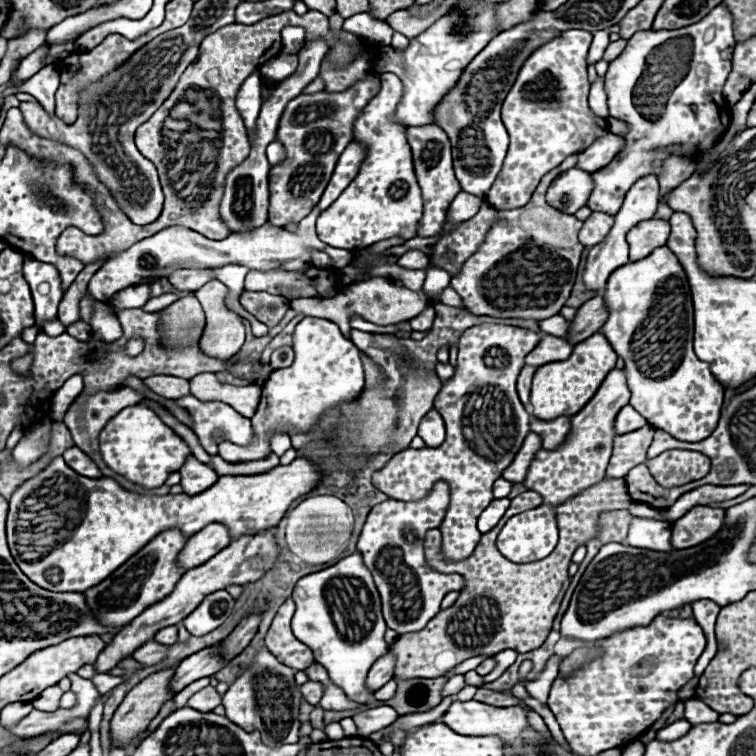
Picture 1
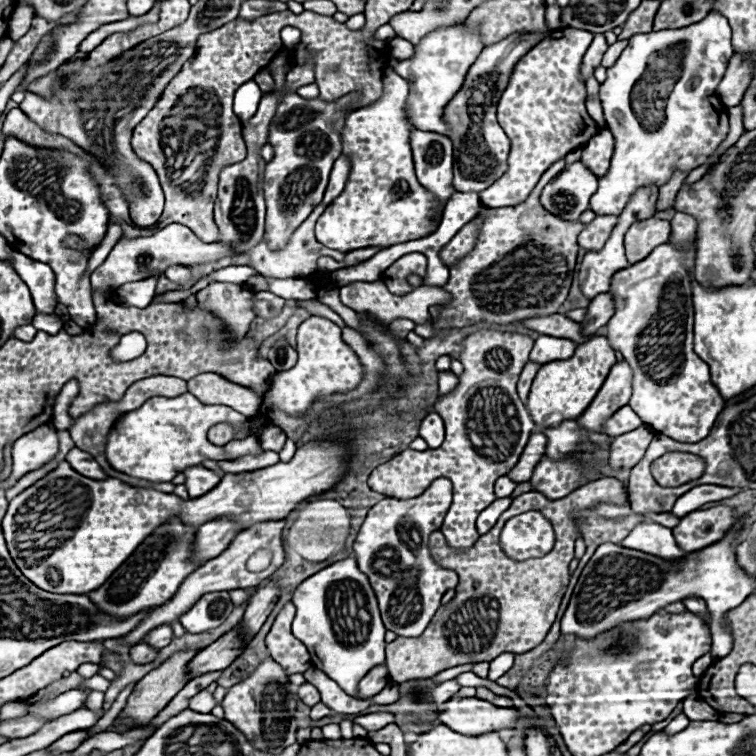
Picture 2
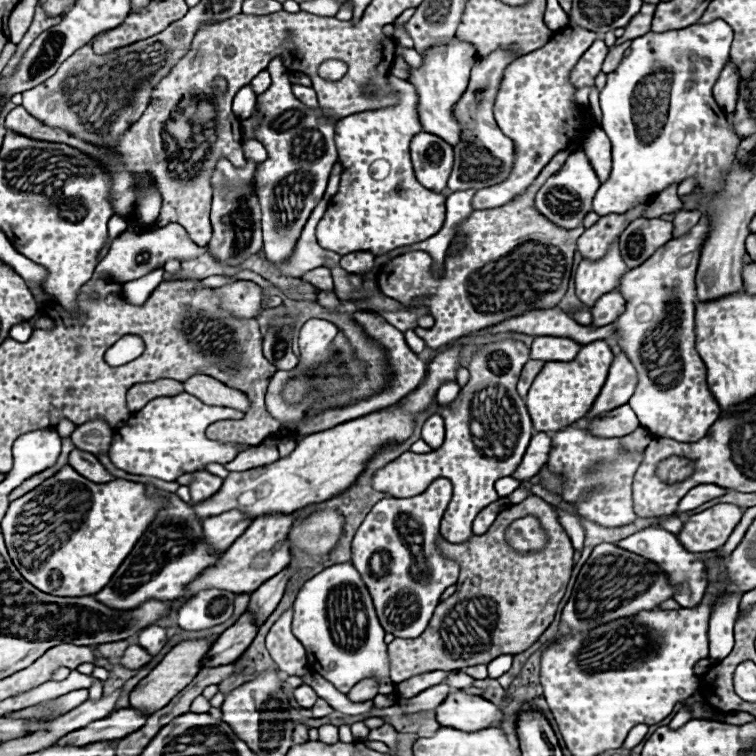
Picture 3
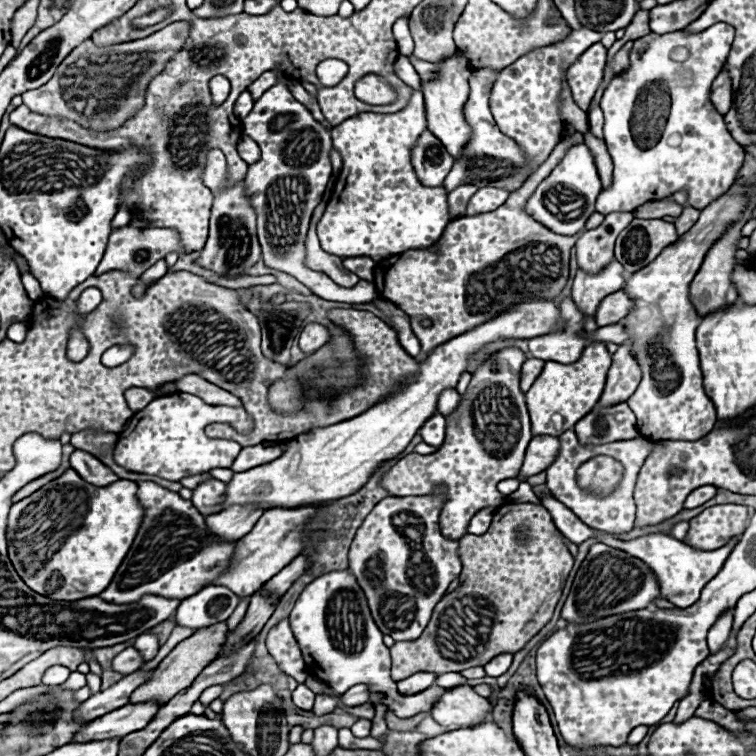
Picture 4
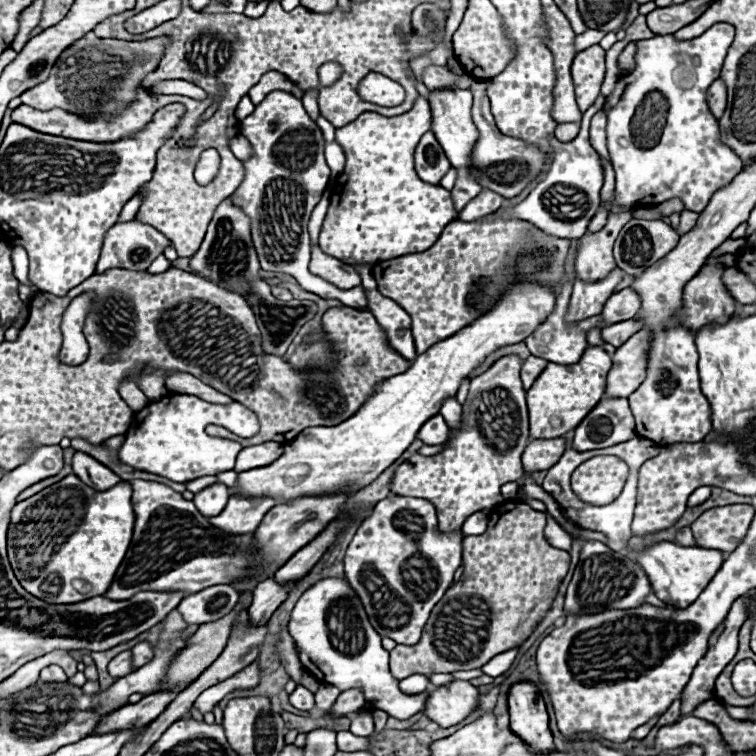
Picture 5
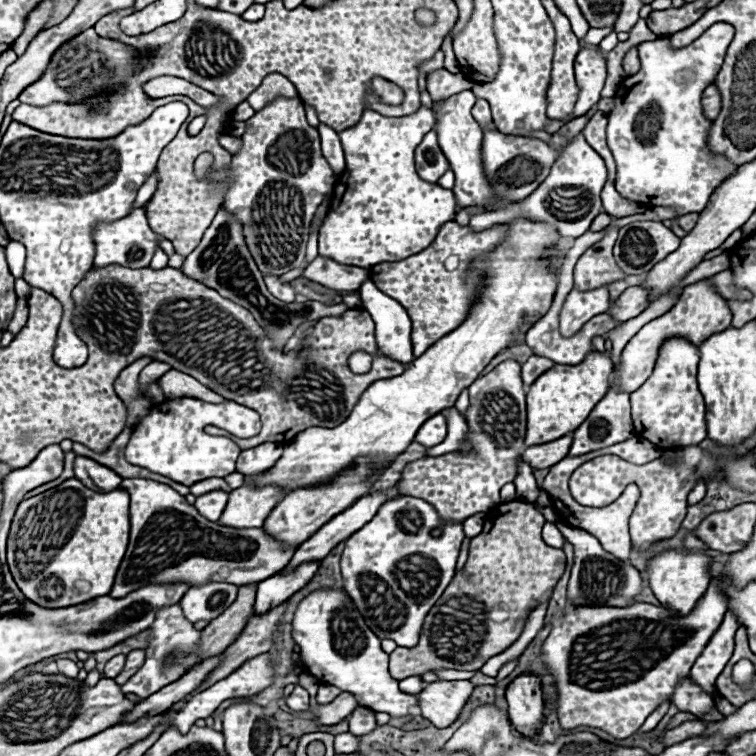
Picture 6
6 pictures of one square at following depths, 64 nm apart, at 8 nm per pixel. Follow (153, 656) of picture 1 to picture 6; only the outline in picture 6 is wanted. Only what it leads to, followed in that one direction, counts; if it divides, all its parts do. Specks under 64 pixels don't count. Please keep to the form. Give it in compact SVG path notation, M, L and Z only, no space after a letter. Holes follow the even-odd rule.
M124 654L114 656L112 660L108 660L108 664L106 664L106 668L104 668L104 676L106 676L106 678L116 678L116 676L122 672L124 664L126 664L126 656L124 656Z

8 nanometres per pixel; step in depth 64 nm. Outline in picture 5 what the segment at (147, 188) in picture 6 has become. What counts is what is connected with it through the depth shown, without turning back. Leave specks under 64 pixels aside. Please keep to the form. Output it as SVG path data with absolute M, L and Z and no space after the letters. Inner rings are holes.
M138 196L130 198L130 200L124 204L124 208L122 208L120 216L118 216L118 222L126 222L126 220L132 220L132 218L136 216L136 212L138 212L140 204L142 204L142 198L138 198Z

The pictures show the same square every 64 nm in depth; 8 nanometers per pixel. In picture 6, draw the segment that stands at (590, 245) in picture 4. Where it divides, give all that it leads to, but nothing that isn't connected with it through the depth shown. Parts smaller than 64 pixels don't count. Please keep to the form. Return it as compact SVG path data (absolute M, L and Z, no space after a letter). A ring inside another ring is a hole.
M608 226L608 232L602 240L598 240L594 246L590 246L576 262L574 268L574 286L592 290L604 284L612 284L616 280L622 280L626 274L618 268L612 256L612 246L616 242L618 228Z

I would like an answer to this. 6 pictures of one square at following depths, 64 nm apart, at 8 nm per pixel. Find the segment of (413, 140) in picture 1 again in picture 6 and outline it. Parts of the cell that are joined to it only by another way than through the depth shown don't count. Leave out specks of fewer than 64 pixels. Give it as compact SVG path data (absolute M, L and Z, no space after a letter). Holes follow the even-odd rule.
M430 130L416 148L416 170L426 182L438 182L438 178L450 170L450 164L438 146L434 130Z

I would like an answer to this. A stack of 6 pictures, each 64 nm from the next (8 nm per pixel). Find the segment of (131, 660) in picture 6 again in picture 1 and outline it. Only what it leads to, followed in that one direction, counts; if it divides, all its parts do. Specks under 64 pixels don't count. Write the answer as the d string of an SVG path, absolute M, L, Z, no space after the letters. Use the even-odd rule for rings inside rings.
M170 626L170 628L162 628L156 636L154 636L154 640L156 642L160 642L160 644L174 644L174 642L178 642L178 626Z

